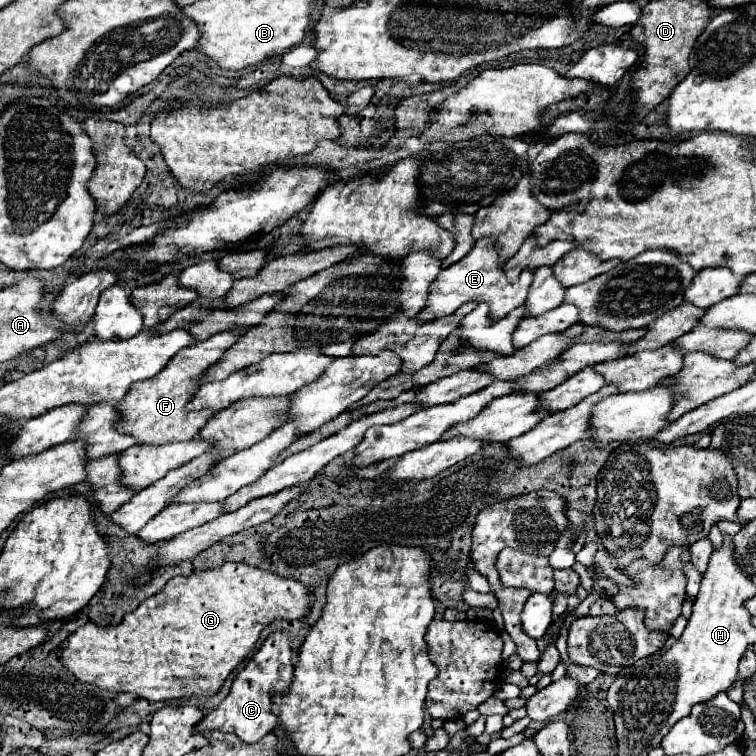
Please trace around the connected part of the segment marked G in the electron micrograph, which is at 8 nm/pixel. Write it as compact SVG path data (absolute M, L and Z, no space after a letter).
M224 563L222 567L218 569L210 569L210 571L200 571L200 573L192 573L188 577L172 577L162 591L158 591L154 597L148 597L144 603L140 603L140 607L132 613L126 613L126 617L122 619L120 625L116 627L98 627L94 625L92 621L86 623L84 627L80 627L76 633L72 633L68 637L68 645L58 649L60 657L62 657L62 663L64 667L74 673L76 679L84 681L84 683L92 683L96 687L102 687L102 689L108 689L108 691L116 691L116 693L122 693L122 691L130 691L130 693L136 693L138 697L142 699L148 699L148 701L164 701L164 699L180 699L180 697L212 697L220 691L222 683L226 681L226 677L230 675L230 671L234 671L246 657L248 653L254 649L260 633L264 627L268 627L272 621L276 619L286 619L286 621L294 621L294 619L304 619L308 617L310 609L314 605L314 595L312 595L312 589L302 585L300 581L294 581L290 577L278 577L270 571L262 571L262 569L256 569L256 567L248 567L244 563Z

